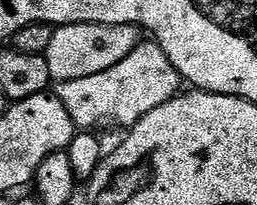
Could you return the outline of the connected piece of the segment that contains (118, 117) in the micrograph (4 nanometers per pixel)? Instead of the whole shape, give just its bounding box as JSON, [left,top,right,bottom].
[56,41,184,129]

